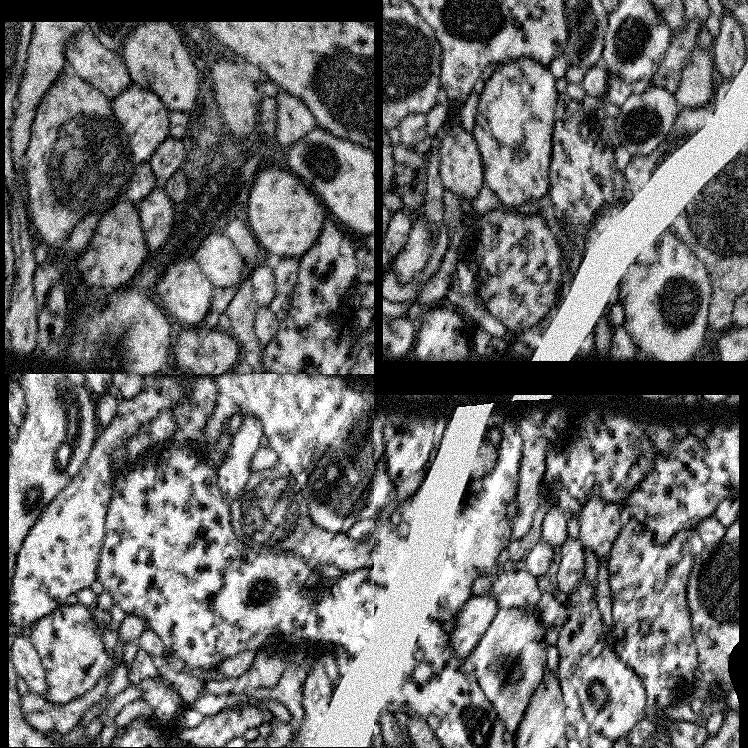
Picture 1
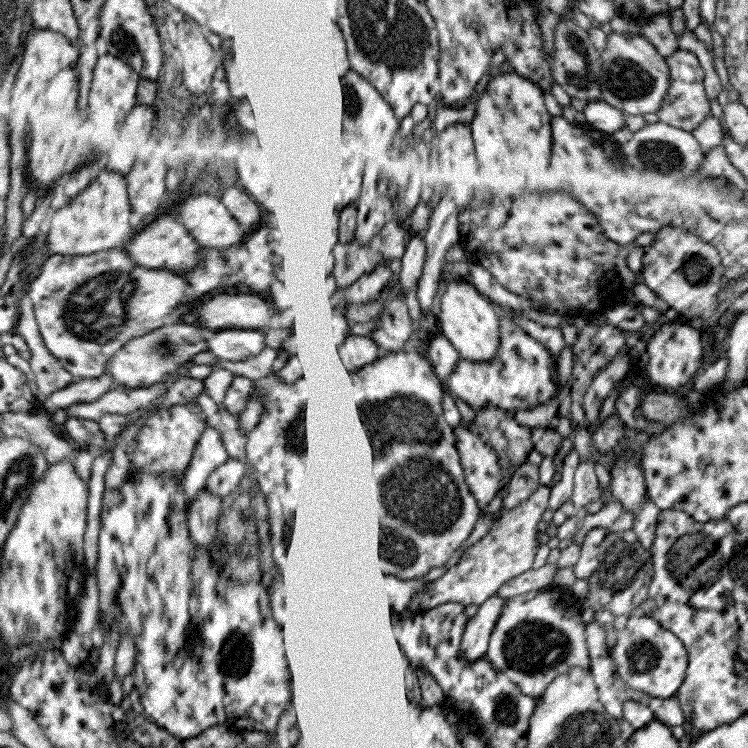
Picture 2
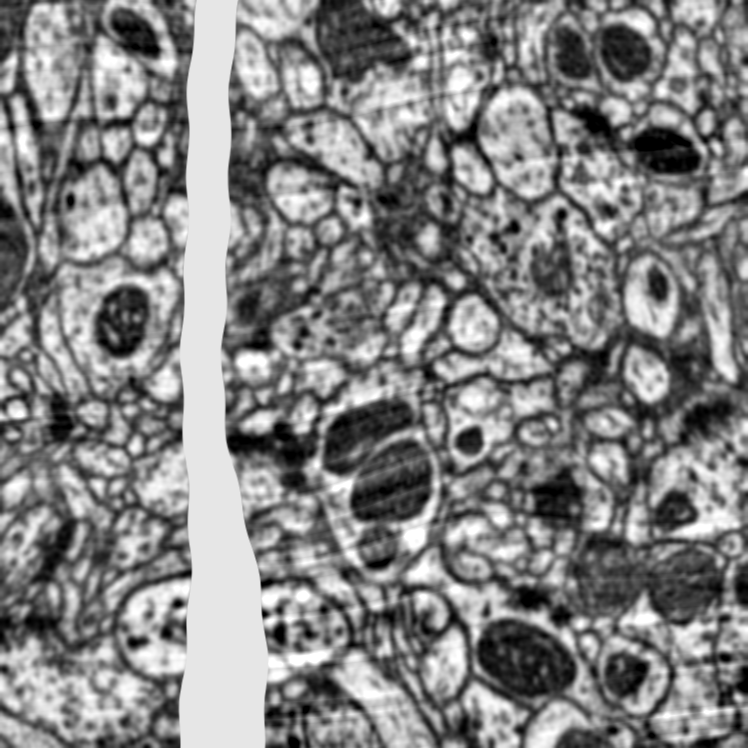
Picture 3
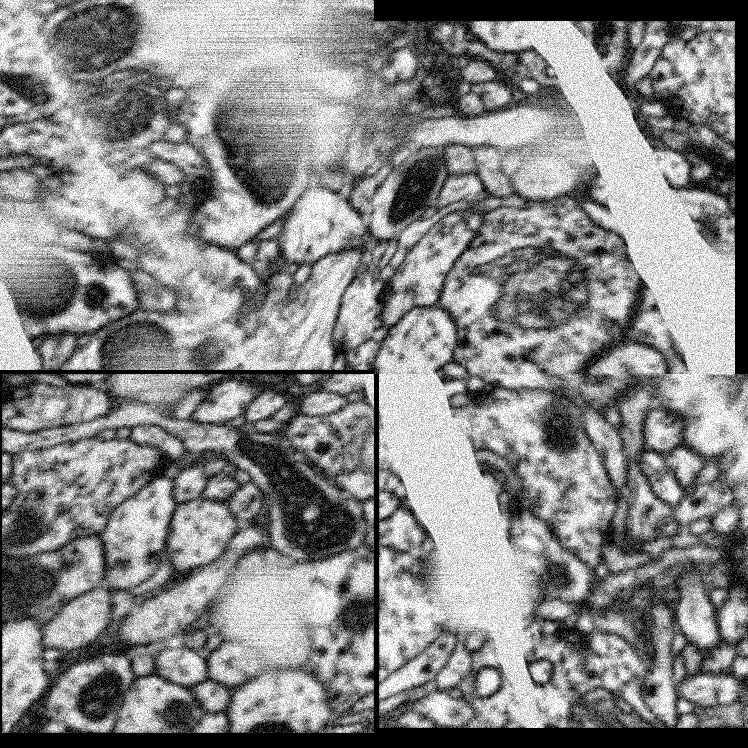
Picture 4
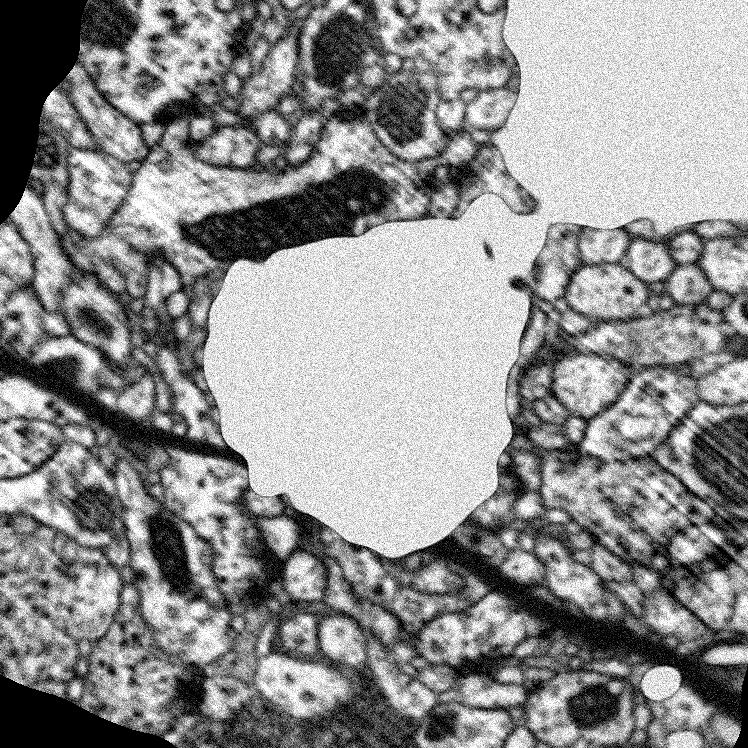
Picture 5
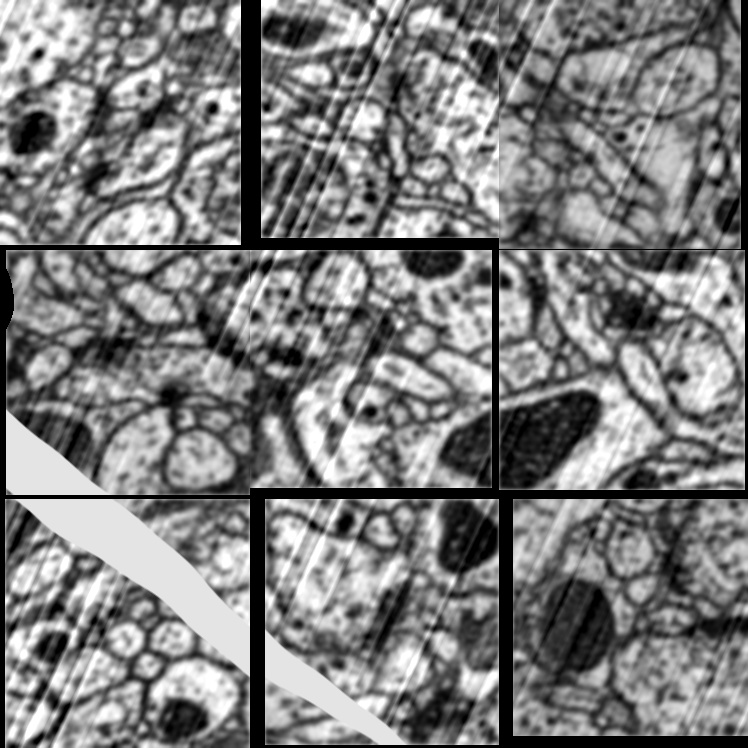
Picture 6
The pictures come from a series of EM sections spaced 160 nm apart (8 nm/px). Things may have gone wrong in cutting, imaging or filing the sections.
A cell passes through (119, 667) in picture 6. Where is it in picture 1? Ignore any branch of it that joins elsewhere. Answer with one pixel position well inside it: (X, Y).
(143, 117)

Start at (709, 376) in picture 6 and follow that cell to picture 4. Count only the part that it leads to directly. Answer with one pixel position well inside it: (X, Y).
(359, 318)

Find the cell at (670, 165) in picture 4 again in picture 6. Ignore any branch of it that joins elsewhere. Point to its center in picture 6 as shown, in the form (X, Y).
(363, 120)

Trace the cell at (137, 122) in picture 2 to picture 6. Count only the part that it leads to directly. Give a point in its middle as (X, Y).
(127, 639)

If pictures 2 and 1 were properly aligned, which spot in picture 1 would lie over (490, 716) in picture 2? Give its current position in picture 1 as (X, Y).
(469, 742)

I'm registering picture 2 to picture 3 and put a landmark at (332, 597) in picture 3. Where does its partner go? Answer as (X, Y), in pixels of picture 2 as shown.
(252, 620)

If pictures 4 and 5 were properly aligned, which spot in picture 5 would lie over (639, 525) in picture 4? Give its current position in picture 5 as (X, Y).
(306, 109)

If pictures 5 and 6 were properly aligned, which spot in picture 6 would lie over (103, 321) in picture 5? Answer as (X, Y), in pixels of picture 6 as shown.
(665, 268)

